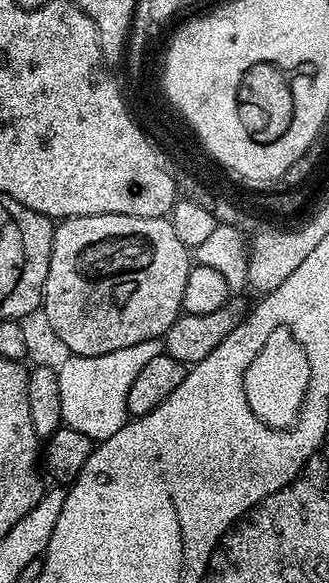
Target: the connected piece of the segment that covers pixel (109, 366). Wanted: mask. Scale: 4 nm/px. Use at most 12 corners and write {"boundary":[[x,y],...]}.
{"boundary":[[163,338],[58,363],[63,425],[102,440]]}

